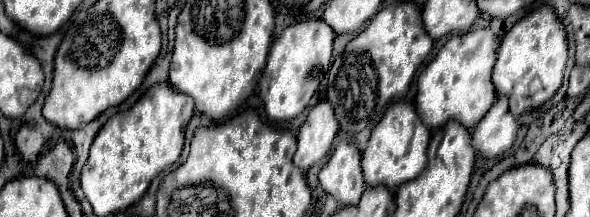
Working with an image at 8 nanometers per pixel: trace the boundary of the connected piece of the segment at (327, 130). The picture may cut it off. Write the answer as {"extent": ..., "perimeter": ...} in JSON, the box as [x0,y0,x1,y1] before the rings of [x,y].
{"extent":[294,101,338,171],"perimeter":[[[320,101],[310,109],[306,121],[298,131],[298,151],[294,153],[294,165],[308,171],[314,163],[324,159],[338,133],[338,121],[328,101]]]}

